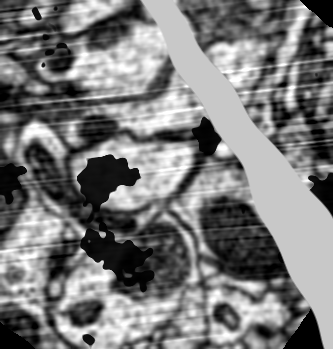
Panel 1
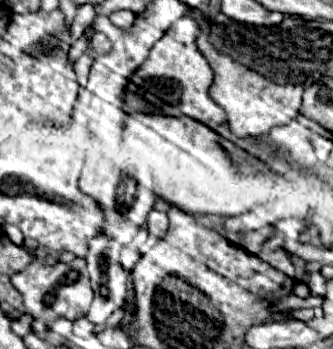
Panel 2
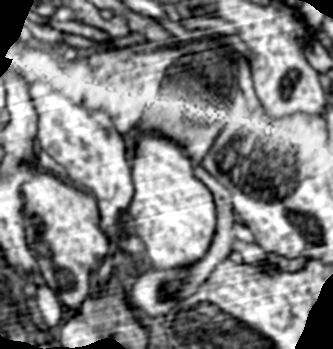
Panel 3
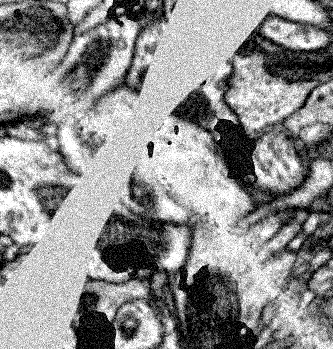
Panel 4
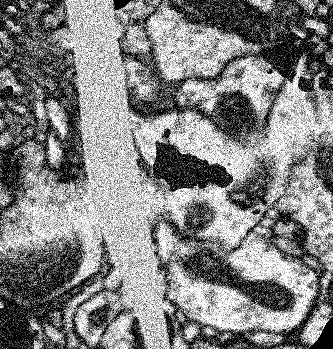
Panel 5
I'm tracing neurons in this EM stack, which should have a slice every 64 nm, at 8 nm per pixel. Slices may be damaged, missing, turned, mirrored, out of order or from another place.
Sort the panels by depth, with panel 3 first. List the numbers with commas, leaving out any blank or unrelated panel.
3, 1, 4, 5, 2

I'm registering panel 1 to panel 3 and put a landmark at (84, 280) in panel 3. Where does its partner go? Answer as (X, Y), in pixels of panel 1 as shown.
(57, 81)

